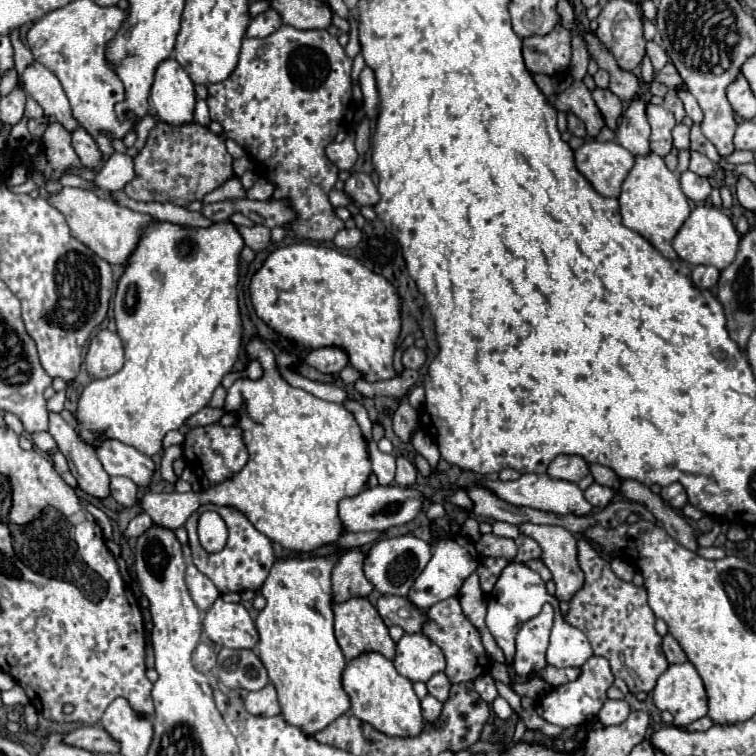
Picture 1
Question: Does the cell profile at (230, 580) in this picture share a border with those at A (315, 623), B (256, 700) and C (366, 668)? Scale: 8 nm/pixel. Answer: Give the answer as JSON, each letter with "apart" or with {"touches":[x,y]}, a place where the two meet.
{"A":{"touches":[267,575]},"B":"apart","C":"apart"}

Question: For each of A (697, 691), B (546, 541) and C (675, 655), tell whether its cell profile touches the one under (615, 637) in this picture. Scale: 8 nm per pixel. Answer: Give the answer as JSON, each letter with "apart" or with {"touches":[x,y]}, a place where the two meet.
{"A":{"touches":[657,679]},"B":{"touches":[580,567]},"C":{"touches":[663,651]}}

